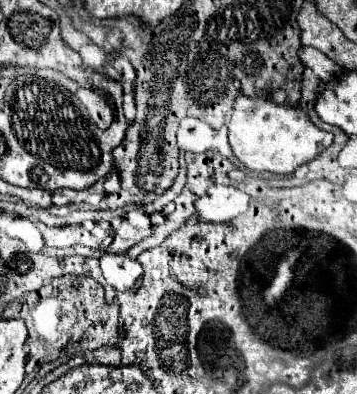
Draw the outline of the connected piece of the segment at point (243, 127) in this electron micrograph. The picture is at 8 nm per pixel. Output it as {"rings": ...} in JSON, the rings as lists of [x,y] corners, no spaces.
{"rings":[[[238,95],[228,123],[228,141],[234,155],[246,169],[256,173],[292,175],[300,165],[316,159],[332,139],[334,135],[312,125],[302,109],[276,105],[266,97]]]}

